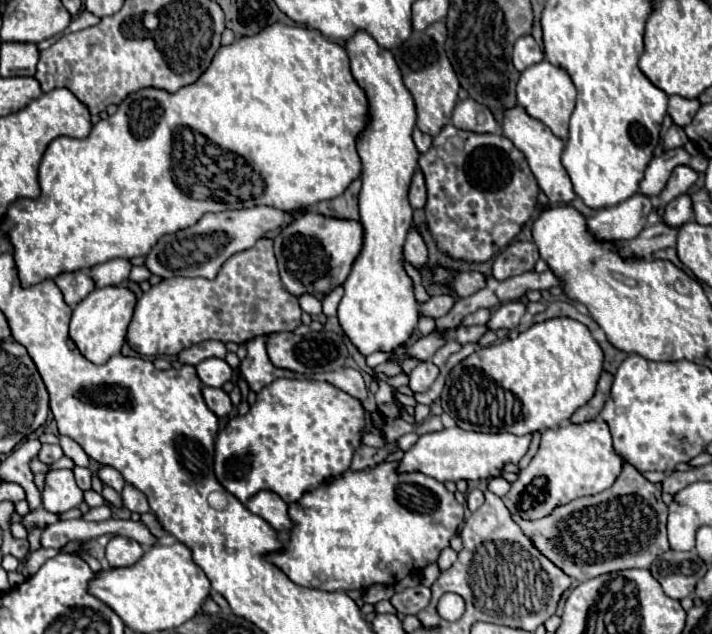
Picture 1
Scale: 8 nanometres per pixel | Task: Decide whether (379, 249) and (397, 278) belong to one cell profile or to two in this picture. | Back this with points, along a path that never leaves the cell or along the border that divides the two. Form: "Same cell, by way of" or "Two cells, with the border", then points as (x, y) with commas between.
Same cell, by way of (388, 265)

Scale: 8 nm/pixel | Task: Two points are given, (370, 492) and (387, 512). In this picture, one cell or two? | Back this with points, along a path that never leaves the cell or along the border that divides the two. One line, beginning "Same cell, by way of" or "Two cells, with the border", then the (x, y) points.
Same cell, by way of (382, 499)

